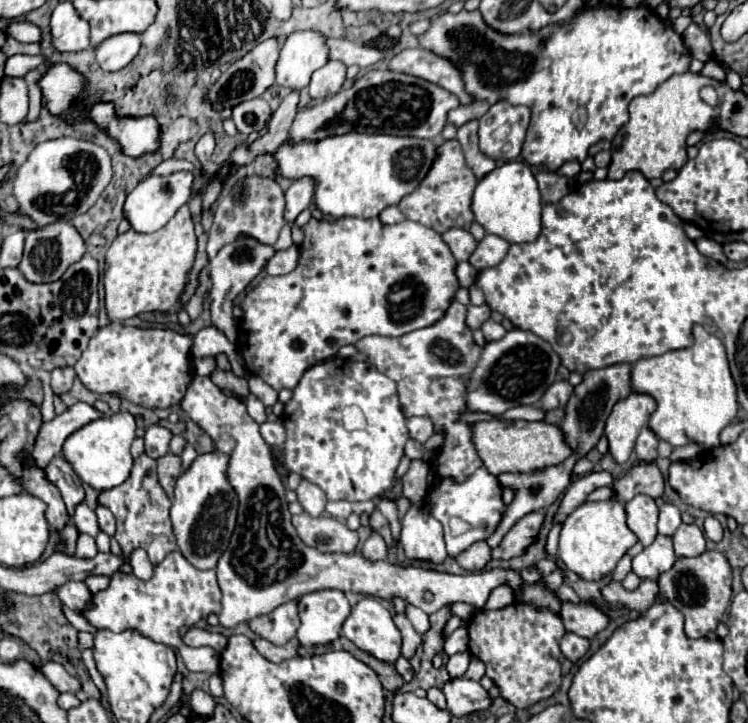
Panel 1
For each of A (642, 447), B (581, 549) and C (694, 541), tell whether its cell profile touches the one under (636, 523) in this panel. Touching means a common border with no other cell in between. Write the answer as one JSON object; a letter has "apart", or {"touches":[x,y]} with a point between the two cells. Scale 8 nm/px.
{"A":"apart","B":{"touches":[627,525]},"C":"apart"}

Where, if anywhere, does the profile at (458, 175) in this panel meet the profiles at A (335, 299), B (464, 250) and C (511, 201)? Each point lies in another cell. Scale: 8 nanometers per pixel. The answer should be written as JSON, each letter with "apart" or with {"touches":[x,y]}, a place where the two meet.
{"A":{"touches":[424,225]},"B":{"touches":[455,227]},"C":{"touches":[471,201]}}

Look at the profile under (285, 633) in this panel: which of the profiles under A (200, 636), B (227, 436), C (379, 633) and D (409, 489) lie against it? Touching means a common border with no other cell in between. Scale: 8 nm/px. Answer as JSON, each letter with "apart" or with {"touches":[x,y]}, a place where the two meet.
{"A":"apart","B":{"touches":[270,611]},"C":"apart","D":"apart"}

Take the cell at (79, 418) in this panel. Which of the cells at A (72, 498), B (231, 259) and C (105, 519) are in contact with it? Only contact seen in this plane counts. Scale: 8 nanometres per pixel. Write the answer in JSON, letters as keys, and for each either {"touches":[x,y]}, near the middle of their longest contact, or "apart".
{"A":{"touches":[51,459]},"B":"apart","C":"apart"}

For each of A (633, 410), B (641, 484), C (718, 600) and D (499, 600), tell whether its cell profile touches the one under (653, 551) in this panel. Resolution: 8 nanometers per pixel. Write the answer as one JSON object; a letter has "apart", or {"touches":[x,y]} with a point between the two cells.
{"A":"apart","B":"apart","C":{"touches":[666,570]},"D":"apart"}

